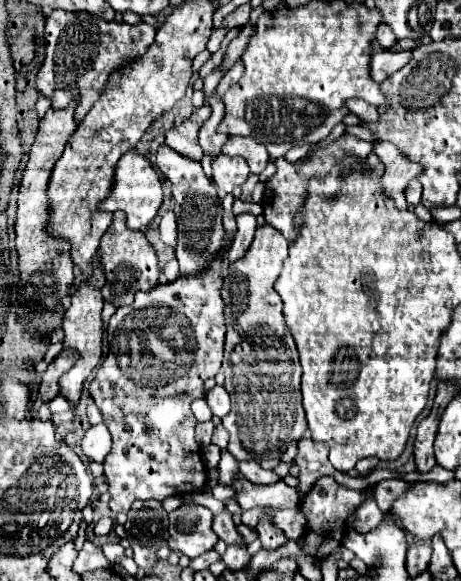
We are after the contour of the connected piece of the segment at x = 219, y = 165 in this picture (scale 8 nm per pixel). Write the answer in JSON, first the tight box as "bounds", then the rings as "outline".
{"bounds":[212,157,250,193],"outline":[[[216,157],[212,161],[212,177],[214,177],[214,183],[224,191],[224,193],[232,193],[234,187],[238,185],[244,185],[248,175],[250,175],[250,169],[246,165],[246,159],[244,157]]]}

